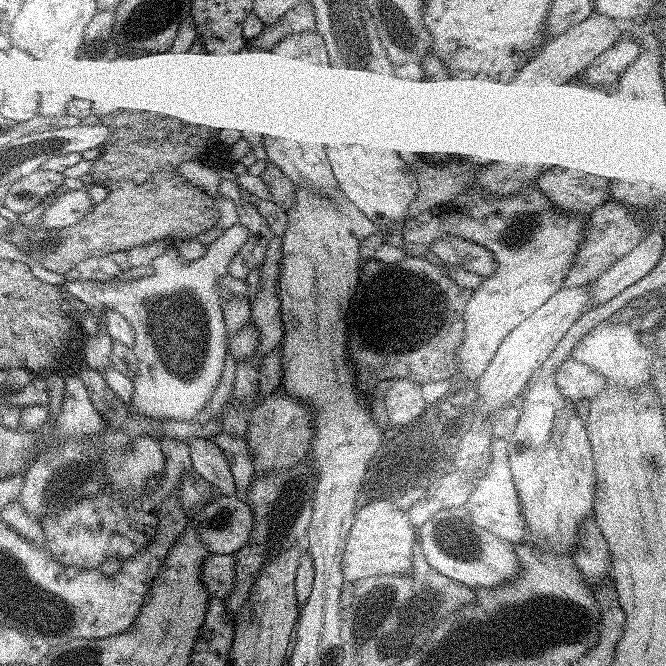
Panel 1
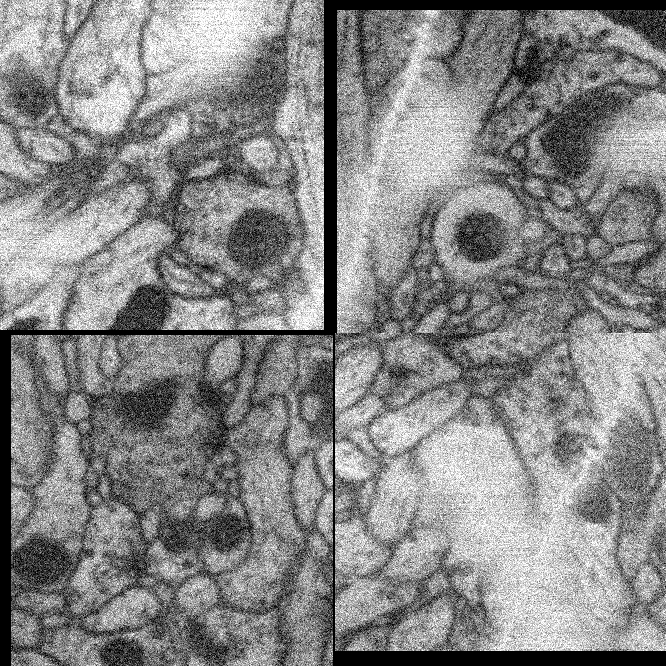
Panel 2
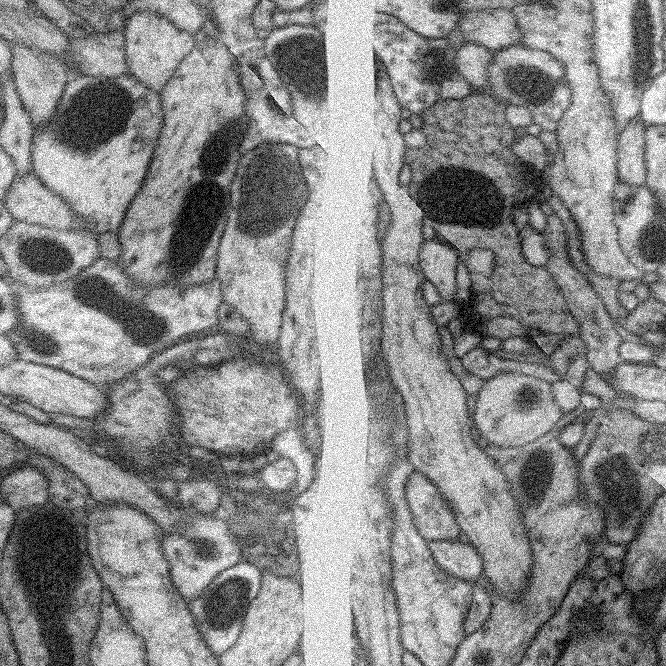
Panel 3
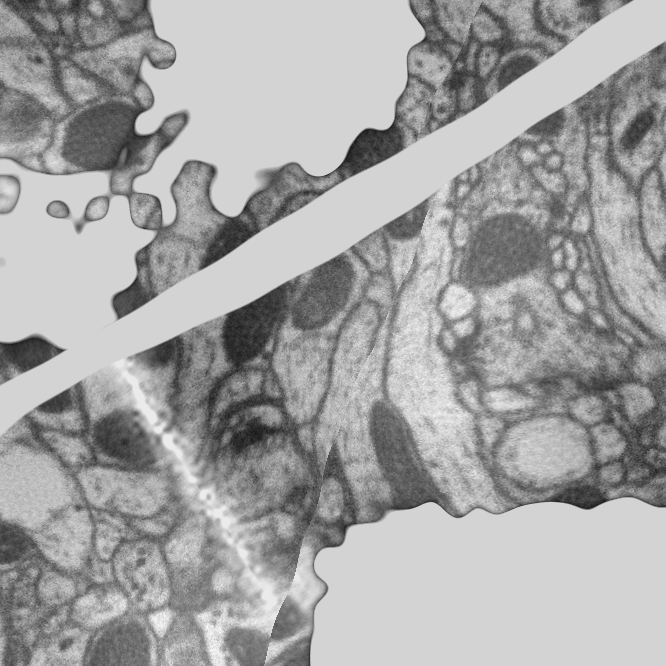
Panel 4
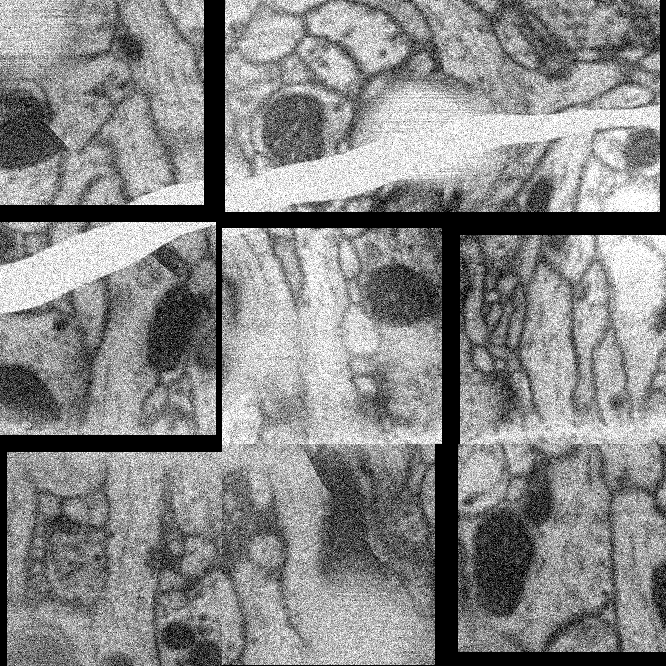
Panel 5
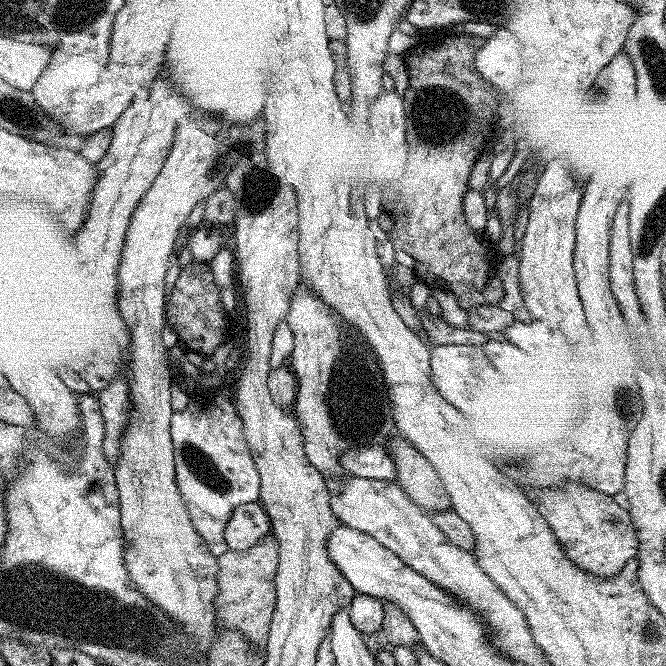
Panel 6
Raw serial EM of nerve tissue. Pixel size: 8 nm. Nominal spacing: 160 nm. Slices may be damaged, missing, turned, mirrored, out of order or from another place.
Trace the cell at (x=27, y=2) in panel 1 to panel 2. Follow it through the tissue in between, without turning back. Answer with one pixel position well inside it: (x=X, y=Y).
(x=278, y=540)

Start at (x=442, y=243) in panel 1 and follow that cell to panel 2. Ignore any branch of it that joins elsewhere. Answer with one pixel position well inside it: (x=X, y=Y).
(x=183, y=279)

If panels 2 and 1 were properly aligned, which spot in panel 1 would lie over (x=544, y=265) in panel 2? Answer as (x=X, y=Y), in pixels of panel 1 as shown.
(x=110, y=290)

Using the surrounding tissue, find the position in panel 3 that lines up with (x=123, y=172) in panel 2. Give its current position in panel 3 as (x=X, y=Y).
(x=128, y=454)

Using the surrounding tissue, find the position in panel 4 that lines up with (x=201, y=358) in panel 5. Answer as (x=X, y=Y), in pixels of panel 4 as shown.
(x=278, y=351)

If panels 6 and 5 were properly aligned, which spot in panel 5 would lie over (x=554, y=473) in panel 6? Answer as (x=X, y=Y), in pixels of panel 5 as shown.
(x=540, y=573)

